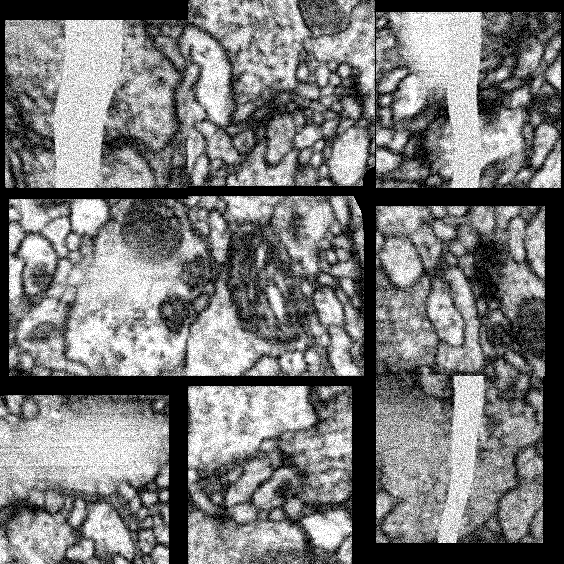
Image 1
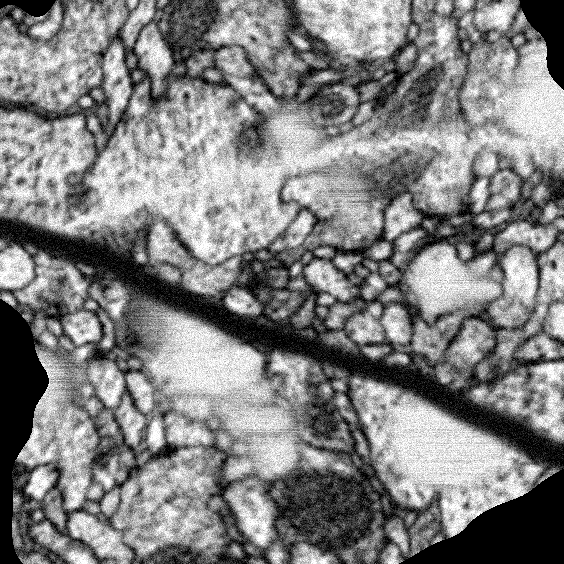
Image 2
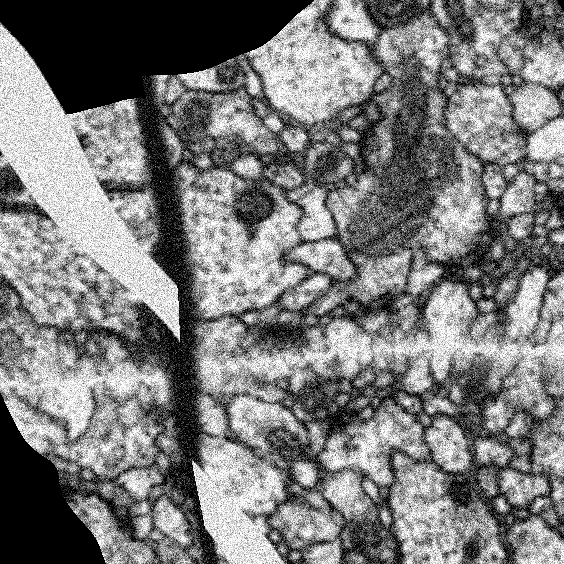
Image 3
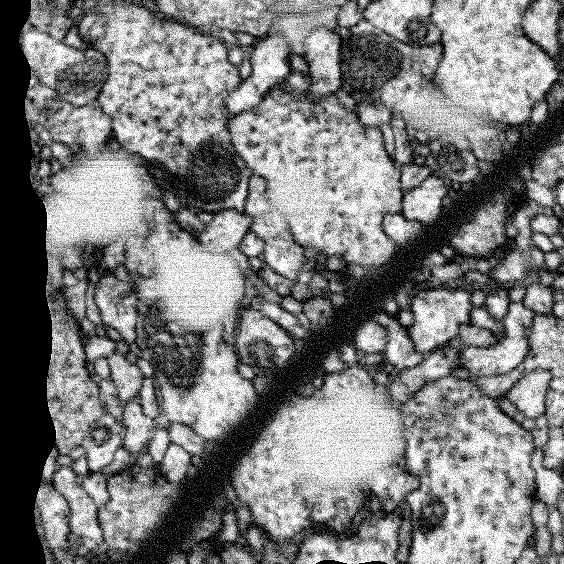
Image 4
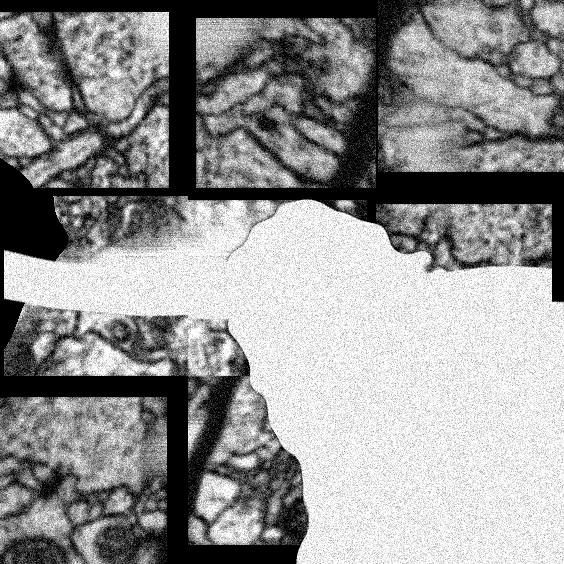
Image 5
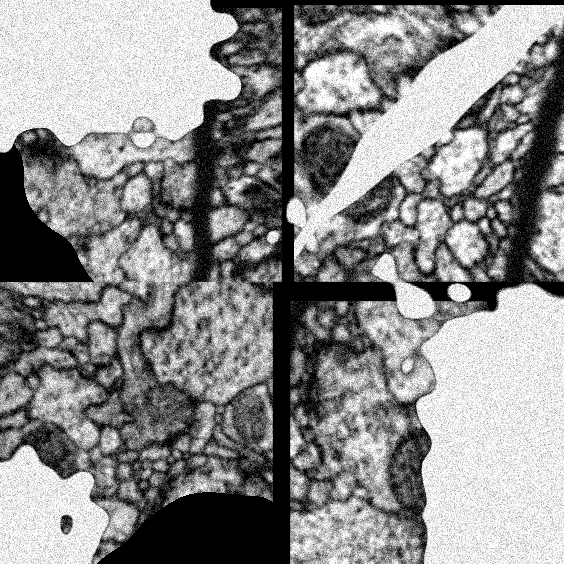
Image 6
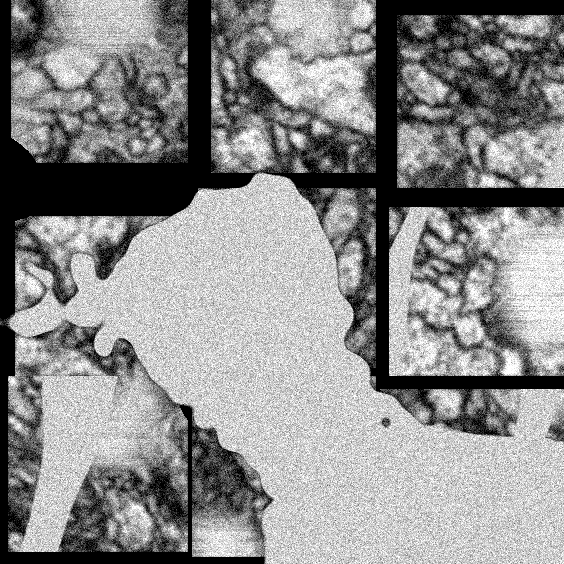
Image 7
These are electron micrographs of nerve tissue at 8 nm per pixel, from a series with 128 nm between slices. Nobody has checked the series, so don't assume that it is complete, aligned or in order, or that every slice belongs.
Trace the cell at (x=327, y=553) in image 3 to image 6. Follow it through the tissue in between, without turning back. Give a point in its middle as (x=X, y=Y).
(x=137, y=193)

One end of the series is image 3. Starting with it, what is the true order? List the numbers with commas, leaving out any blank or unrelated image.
3, 2, 4, 7, 1, 5, 6

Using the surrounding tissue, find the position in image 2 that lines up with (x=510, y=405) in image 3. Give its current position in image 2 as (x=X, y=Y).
(x=480, y=379)

